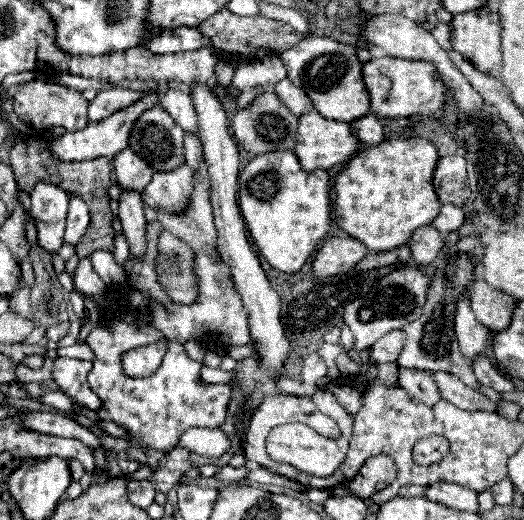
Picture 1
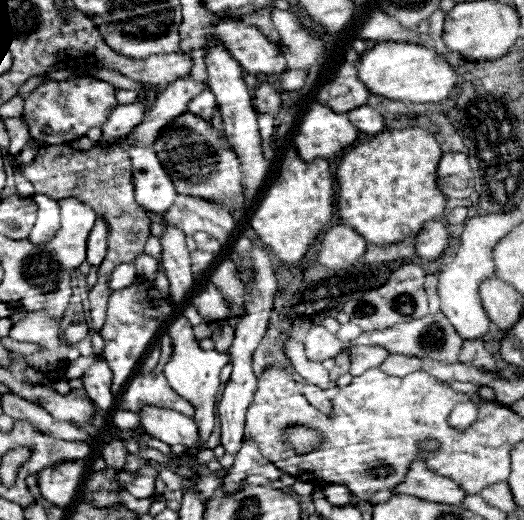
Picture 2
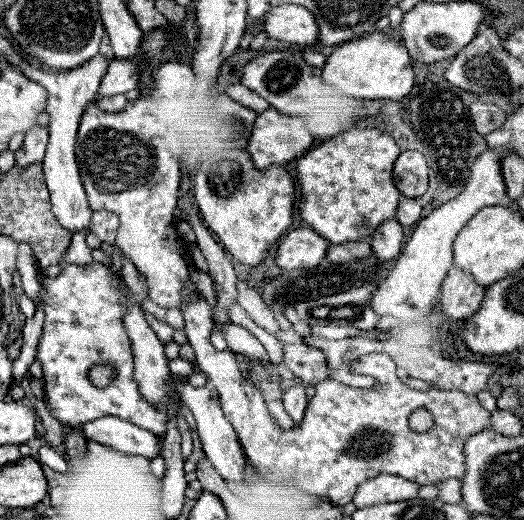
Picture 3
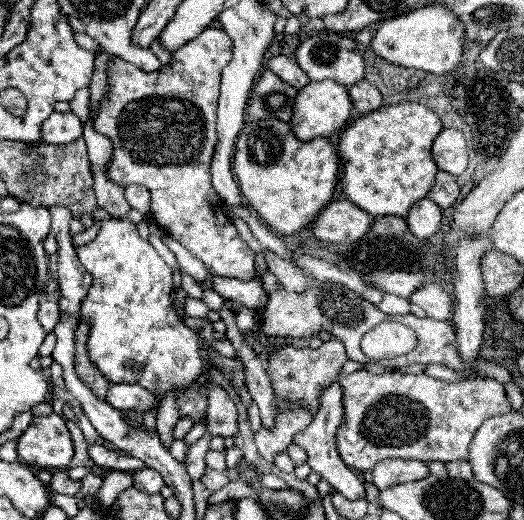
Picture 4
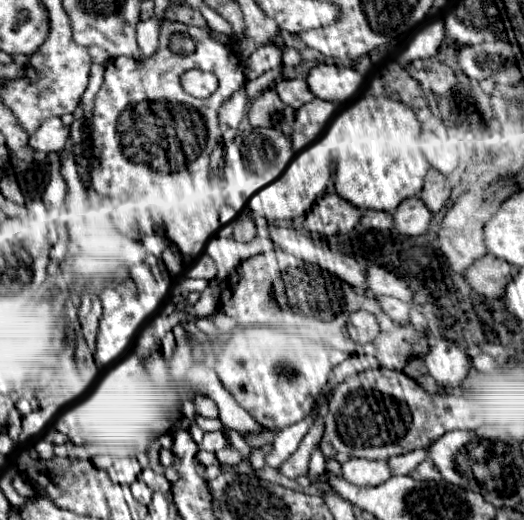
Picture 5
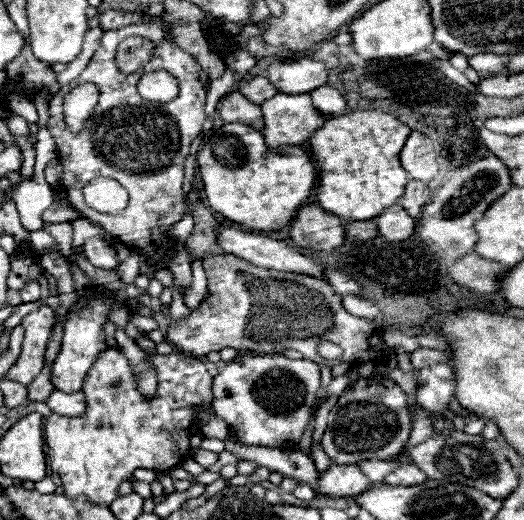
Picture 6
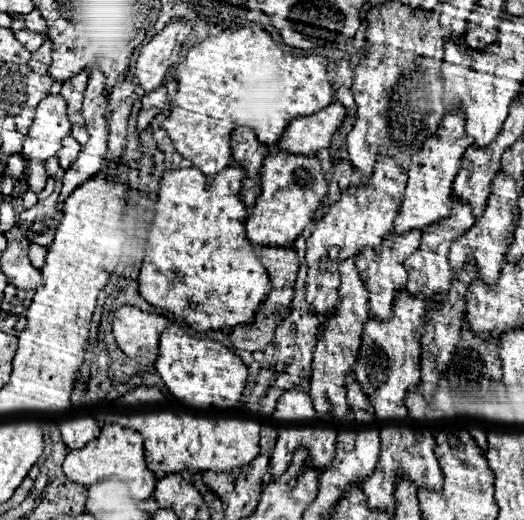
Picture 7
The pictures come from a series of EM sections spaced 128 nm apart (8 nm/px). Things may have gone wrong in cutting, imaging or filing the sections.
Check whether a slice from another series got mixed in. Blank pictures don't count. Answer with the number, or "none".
7

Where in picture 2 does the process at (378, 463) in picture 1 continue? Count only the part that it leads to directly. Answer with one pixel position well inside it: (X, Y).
(339, 496)

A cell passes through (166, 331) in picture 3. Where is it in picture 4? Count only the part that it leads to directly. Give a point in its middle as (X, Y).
(190, 287)

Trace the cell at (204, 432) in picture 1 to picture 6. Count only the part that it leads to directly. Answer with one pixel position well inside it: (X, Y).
(73, 404)

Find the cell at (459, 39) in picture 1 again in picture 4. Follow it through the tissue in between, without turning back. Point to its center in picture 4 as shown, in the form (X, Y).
(487, 7)

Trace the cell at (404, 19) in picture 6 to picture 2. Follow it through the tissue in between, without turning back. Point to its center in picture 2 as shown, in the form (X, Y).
(397, 71)

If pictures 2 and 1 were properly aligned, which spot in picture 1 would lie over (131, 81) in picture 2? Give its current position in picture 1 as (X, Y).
(105, 76)

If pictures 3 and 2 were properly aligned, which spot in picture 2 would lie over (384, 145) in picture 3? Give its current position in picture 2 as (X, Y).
(433, 143)

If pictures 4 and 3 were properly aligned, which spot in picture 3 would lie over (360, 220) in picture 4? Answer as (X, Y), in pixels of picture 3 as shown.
(327, 244)

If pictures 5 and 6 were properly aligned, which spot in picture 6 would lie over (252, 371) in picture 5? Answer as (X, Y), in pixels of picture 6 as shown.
(248, 395)

